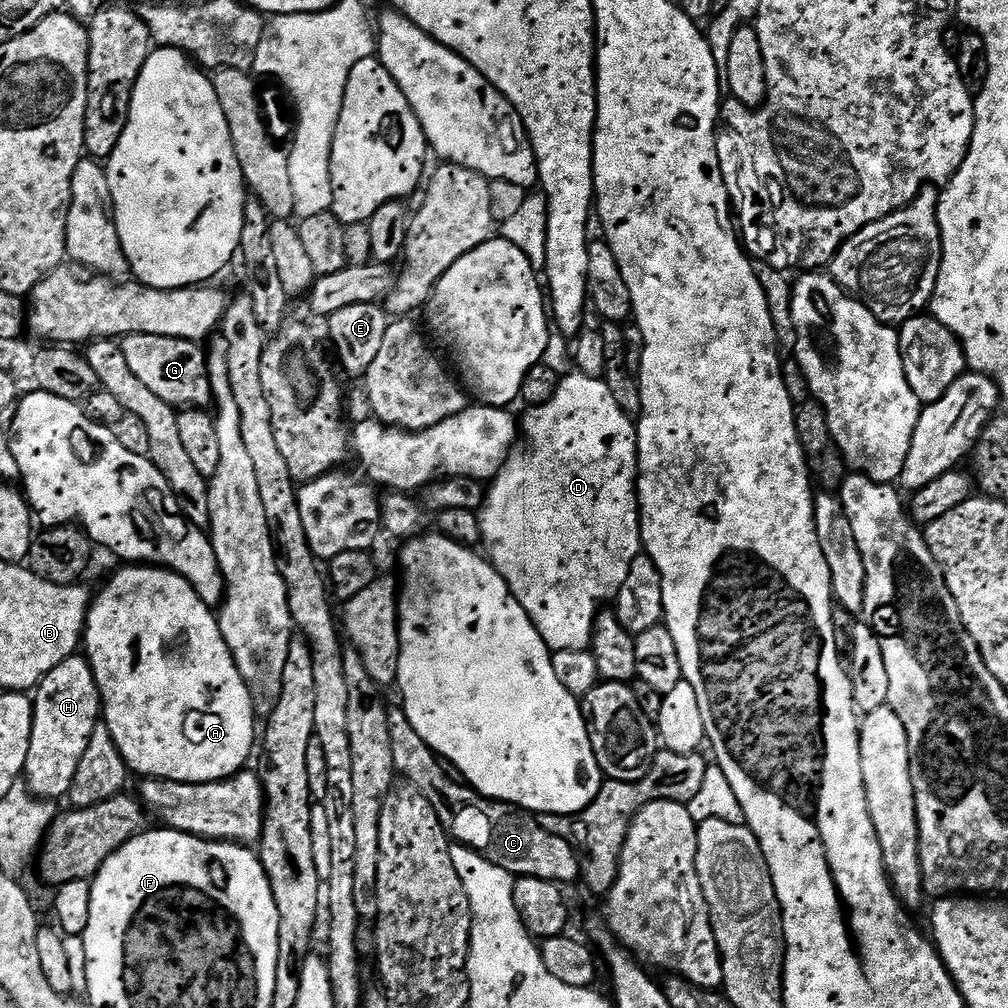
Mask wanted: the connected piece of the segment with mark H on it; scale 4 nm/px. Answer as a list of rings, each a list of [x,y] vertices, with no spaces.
[[[77,654],[58,662],[50,674],[40,679],[34,701],[33,733],[22,776],[25,781],[28,779],[26,787],[33,796],[45,802],[56,802],[59,796],[67,797],[71,793],[78,764],[102,720],[100,691],[87,659]]]

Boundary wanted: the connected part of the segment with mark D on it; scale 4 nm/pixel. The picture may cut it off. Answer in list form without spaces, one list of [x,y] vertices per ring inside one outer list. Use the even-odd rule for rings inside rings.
[[[573,371],[571,374],[563,377],[558,386],[558,390],[554,394],[554,398],[545,404],[538,404],[527,409],[524,420],[522,416],[522,440],[524,444],[519,450],[513,451],[509,456],[508,461],[502,466],[502,470],[497,474],[495,480],[491,481],[490,487],[487,489],[484,497],[484,507],[479,509],[478,519],[480,522],[480,538],[483,547],[488,547],[486,551],[487,559],[490,561],[496,573],[508,584],[508,589],[512,591],[512,596],[518,598],[518,602],[522,606],[522,610],[526,610],[526,614],[530,618],[530,622],[534,622],[534,626],[538,630],[538,634],[542,634],[542,638],[546,642],[546,646],[552,652],[561,652],[562,650],[585,650],[591,645],[592,633],[596,630],[596,618],[598,613],[605,607],[607,602],[615,601],[616,595],[622,590],[622,586],[626,582],[626,574],[630,574],[630,566],[642,555],[642,545],[640,543],[640,496],[636,493],[636,476],[640,472],[638,470],[638,442],[636,441],[636,424],[633,417],[627,416],[622,410],[622,406],[618,406],[614,394],[610,394],[610,386],[607,379],[598,376],[587,376],[578,371]]]

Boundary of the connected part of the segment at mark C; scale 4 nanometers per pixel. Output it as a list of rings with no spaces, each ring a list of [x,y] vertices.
[[[393,711],[388,721],[397,773],[431,802],[455,843],[472,848],[494,866],[502,866],[502,870],[517,878],[529,876],[555,880],[561,886],[569,886],[568,884],[581,879],[580,857],[572,841],[558,834],[550,834],[533,813],[525,812],[515,804],[487,800],[463,783],[453,783],[436,753],[430,746],[426,746],[426,742],[422,742],[422,738],[418,738],[418,730],[410,726],[404,711]]]

